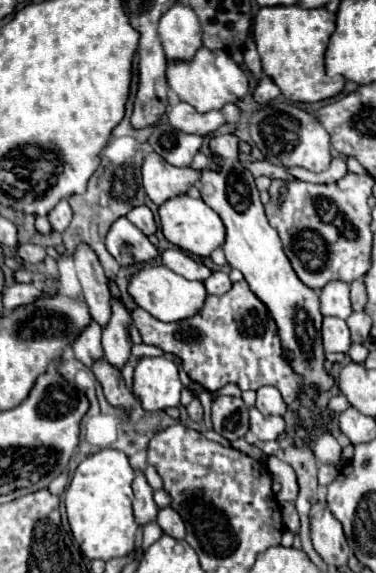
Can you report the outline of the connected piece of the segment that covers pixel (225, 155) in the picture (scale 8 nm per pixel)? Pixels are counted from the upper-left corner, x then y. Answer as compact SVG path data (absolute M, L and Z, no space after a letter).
M225 104L221 112L225 114L227 122L211 134L209 142L209 152L213 154L213 158L219 160L219 170L203 170L201 198L209 208L213 208L221 216L225 224L223 252L229 266L243 272L245 280L249 282L249 288L257 294L257 298L261 298L261 302L265 302L265 306L273 314L283 348L293 352L291 366L303 376L303 390L307 390L307 396L301 398L299 422L307 428L313 428L321 412L311 402L311 390L307 386L315 384L319 390L329 390L333 386L331 376L323 370L325 350L321 344L323 314L319 312L319 298L309 286L305 286L297 278L289 258L283 252L283 244L277 230L271 228L265 216L263 204L259 200L259 190L255 186L255 176L239 160L239 138L235 136L235 126L239 122L241 110L237 108L237 104Z

